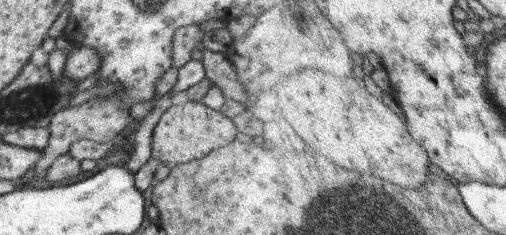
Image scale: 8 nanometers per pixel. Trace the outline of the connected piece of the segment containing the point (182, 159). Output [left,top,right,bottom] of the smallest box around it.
[150,101,234,168]

